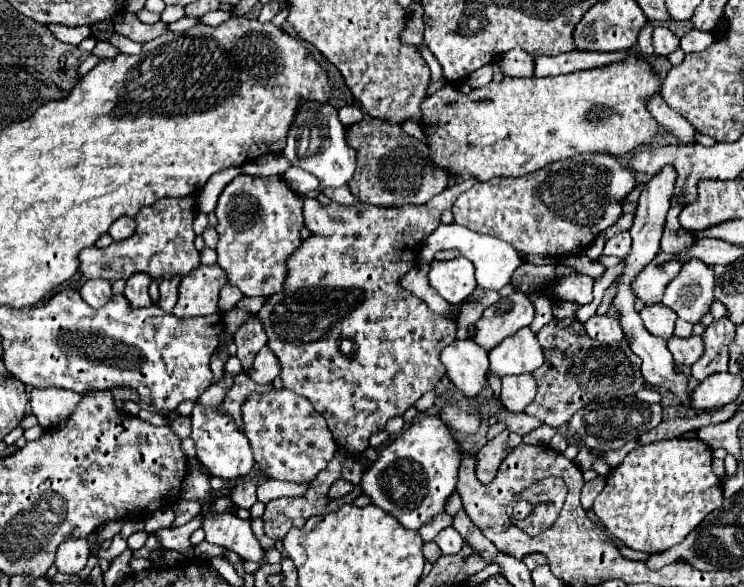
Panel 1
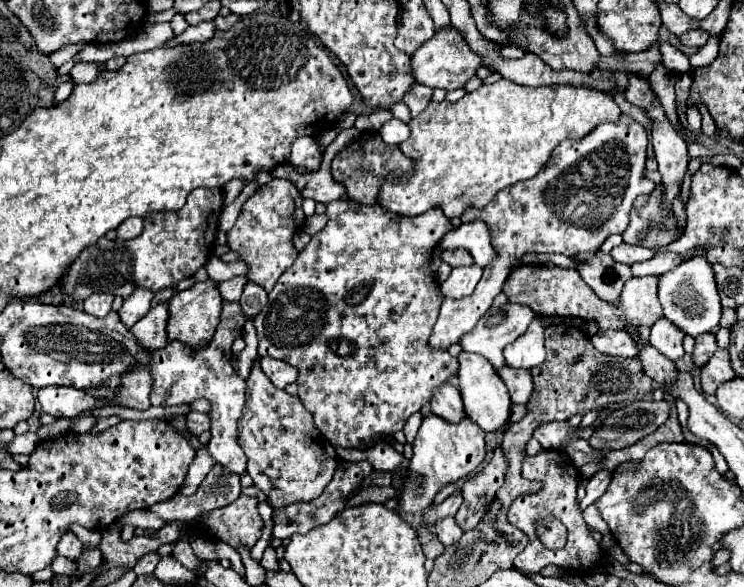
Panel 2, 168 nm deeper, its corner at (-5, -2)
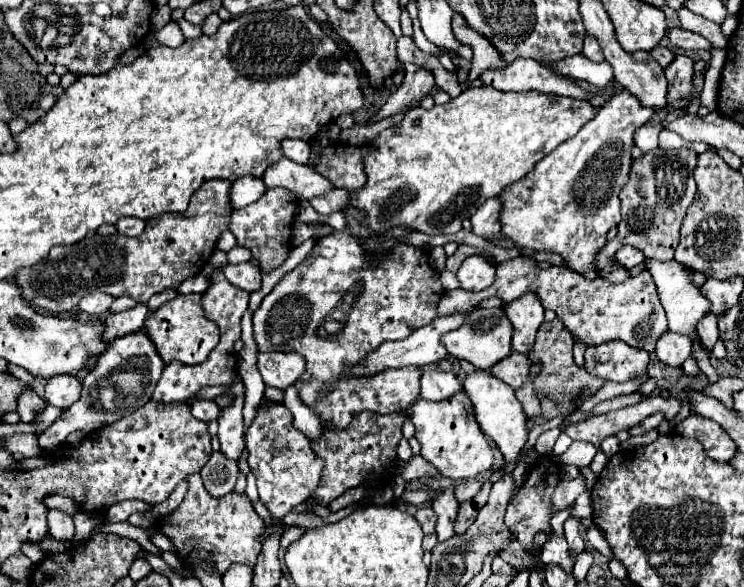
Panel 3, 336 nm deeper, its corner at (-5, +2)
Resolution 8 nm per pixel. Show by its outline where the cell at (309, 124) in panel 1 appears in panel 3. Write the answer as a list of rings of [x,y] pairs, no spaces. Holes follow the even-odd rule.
[[[285,139],[281,141],[281,147],[283,147],[283,155],[297,161],[297,163],[307,163],[309,161],[309,153],[311,153],[311,147],[307,141],[303,139]]]

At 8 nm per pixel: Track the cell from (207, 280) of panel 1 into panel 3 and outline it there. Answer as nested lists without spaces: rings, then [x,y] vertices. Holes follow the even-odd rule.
[[[191,293],[191,295],[177,295],[175,299],[163,303],[153,315],[145,321],[145,333],[149,333],[149,339],[153,341],[157,353],[161,353],[161,359],[165,365],[179,361],[183,365],[199,365],[203,363],[213,347],[219,341],[219,329],[213,321],[207,321],[203,317],[203,307],[201,307],[201,295]]]

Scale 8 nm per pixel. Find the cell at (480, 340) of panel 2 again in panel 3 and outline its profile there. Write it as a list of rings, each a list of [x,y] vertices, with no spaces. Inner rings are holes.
[[[477,307],[473,309],[473,313],[469,313],[469,321],[465,321],[461,329],[445,333],[441,341],[449,357],[467,361],[475,369],[489,369],[491,365],[495,365],[497,361],[505,359],[511,353],[511,335],[513,335],[513,325],[509,323],[501,307],[499,309],[479,309]]]

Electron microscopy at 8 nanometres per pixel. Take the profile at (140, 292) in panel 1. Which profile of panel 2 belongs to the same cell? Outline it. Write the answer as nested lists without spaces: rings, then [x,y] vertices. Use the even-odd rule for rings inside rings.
[[[137,289],[137,293],[133,293],[133,297],[127,297],[123,307],[119,309],[121,321],[127,327],[133,327],[151,309],[151,299],[153,299],[153,293],[149,293],[149,289]]]

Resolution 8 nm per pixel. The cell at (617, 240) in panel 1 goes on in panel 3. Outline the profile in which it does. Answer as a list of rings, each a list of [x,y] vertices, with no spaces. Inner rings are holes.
[[[625,245],[625,247],[621,247],[621,249],[617,251],[617,259],[619,259],[621,265],[625,265],[625,269],[631,269],[631,267],[635,267],[635,265],[641,265],[641,263],[645,261],[645,255],[643,255],[639,249]]]

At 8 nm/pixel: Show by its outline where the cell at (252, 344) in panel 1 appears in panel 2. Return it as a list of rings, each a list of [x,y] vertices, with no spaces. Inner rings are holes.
[[[259,359],[253,361],[251,373],[247,379],[247,401],[239,417],[239,445],[249,457],[247,473],[251,475],[253,483],[269,497],[271,507],[285,507],[293,501],[311,501],[319,497],[323,489],[327,487],[327,483],[331,481],[337,467],[337,451],[335,447],[329,445],[327,437],[321,435],[321,431],[315,427],[311,411],[303,407],[299,397],[279,391],[261,371]]]

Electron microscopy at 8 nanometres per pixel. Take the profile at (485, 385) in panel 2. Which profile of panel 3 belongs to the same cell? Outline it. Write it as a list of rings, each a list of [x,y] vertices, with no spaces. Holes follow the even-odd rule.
[[[477,369],[475,373],[471,373],[471,375],[465,377],[463,391],[469,395],[469,399],[471,399],[473,407],[475,407],[475,417],[477,417],[477,423],[479,423],[481,431],[485,435],[489,435],[497,443],[497,447],[503,453],[505,461],[507,463],[523,461],[527,465],[537,465],[537,461],[541,459],[541,455],[537,451],[525,449],[527,437],[529,437],[527,415],[523,413],[523,407],[517,401],[515,391],[507,383],[495,379],[493,375],[489,375],[487,371],[481,371],[481,369]]]

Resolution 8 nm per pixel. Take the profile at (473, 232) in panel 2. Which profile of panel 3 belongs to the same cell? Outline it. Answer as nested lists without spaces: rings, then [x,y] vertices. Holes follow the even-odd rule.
[[[487,199],[471,217],[473,223],[473,233],[479,237],[491,237],[495,233],[501,231],[501,223],[499,223],[499,209],[501,209],[501,201]]]

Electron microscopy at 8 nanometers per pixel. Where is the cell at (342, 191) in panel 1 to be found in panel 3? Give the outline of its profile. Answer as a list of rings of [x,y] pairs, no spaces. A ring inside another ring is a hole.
[[[287,157],[269,165],[263,181],[267,187],[285,187],[299,199],[311,199],[333,189],[333,185],[317,171],[311,171],[309,165],[299,165]]]

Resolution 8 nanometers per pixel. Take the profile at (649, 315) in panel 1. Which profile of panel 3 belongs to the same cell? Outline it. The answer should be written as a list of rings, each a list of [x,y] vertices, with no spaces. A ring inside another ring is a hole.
[[[665,331],[663,337],[657,341],[655,355],[659,357],[661,363],[669,367],[681,367],[687,357],[691,357],[691,339],[681,337],[681,333]]]

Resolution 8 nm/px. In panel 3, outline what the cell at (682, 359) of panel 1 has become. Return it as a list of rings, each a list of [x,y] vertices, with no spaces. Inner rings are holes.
[[[709,315],[709,317],[703,317],[699,323],[697,323],[697,333],[705,345],[705,349],[713,349],[715,341],[719,339],[719,329],[717,329],[717,317],[715,315]]]

